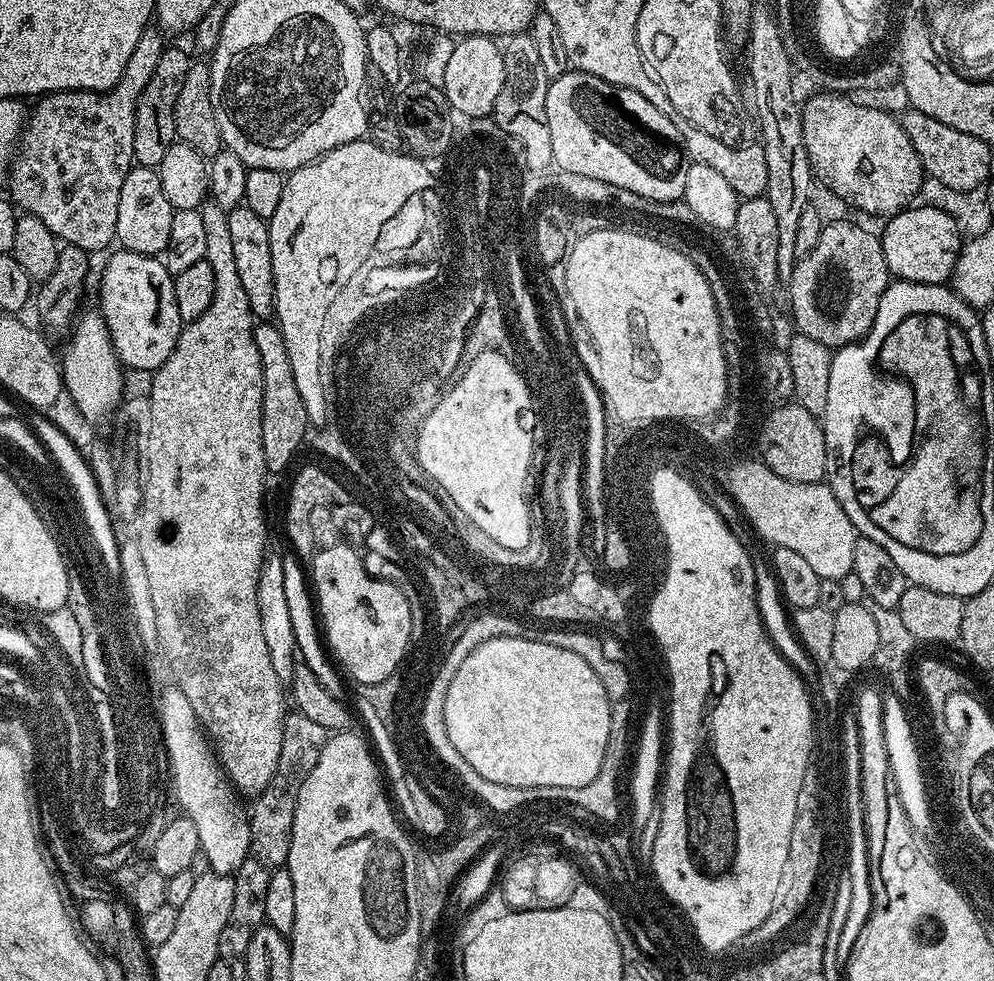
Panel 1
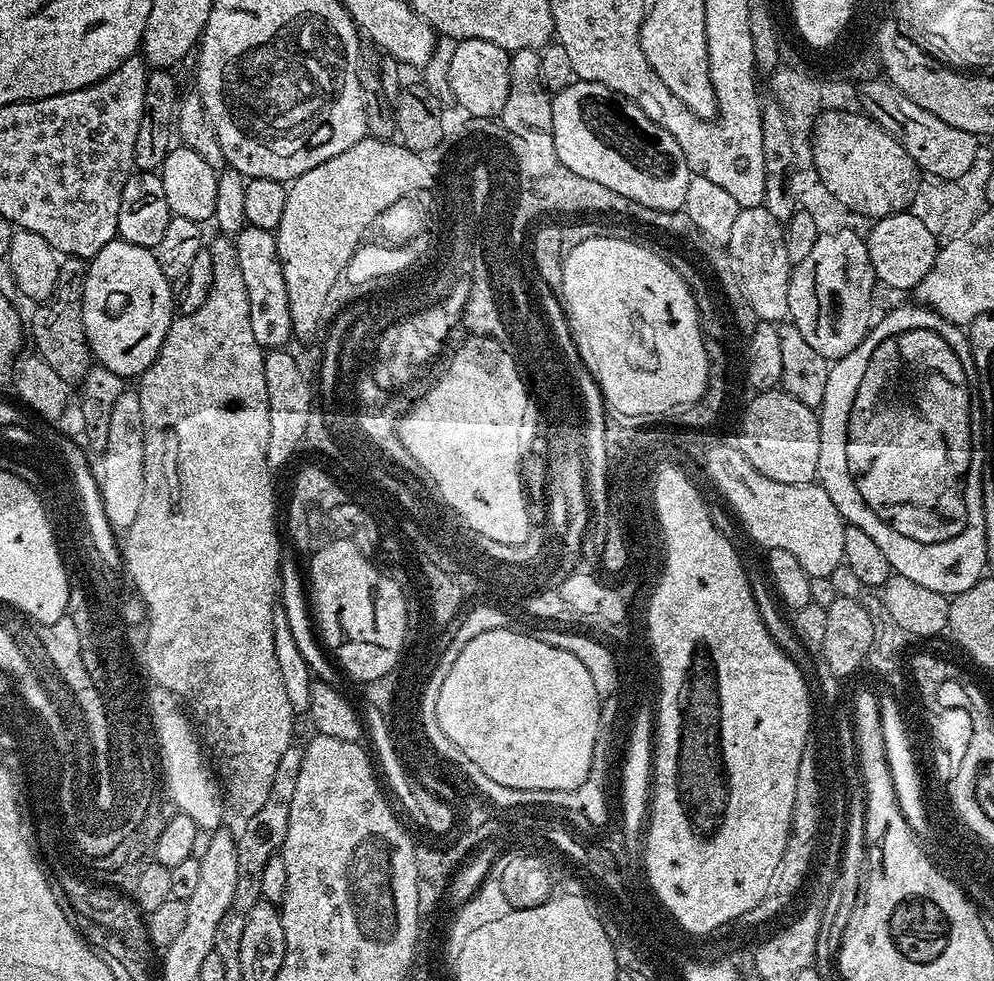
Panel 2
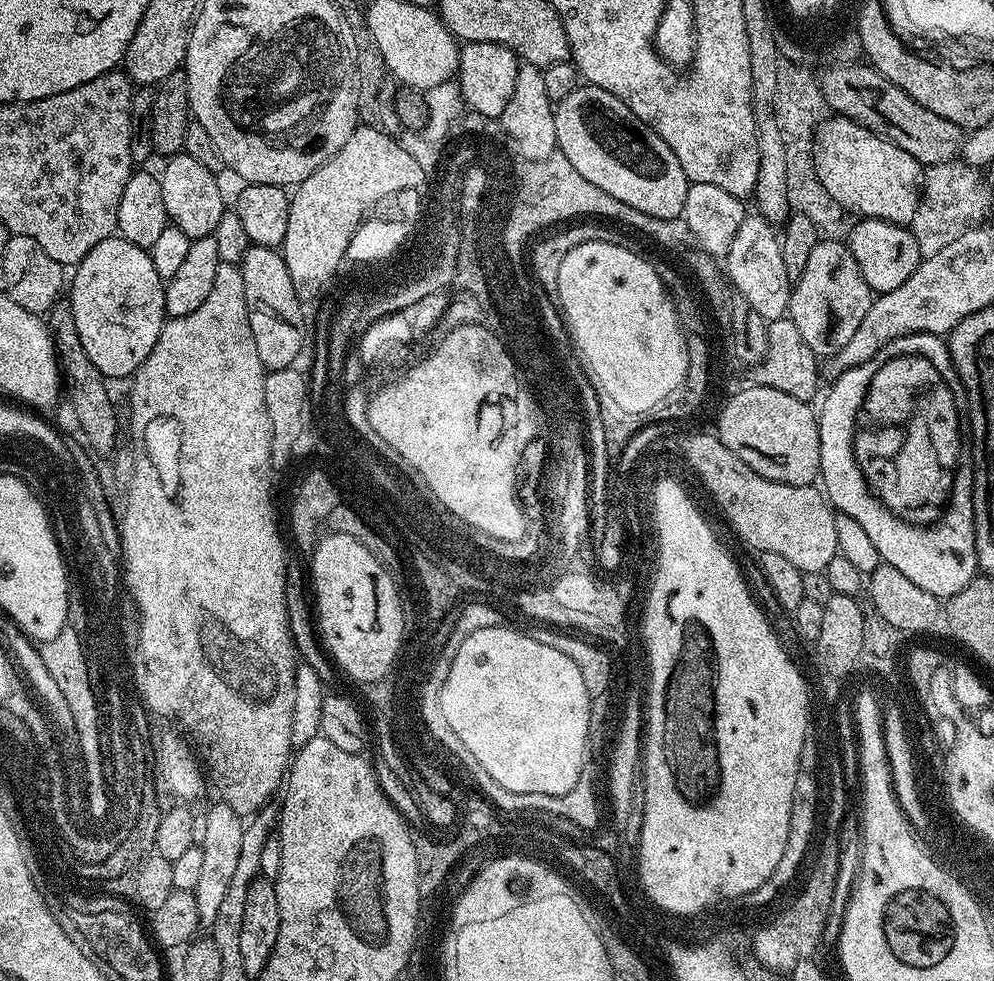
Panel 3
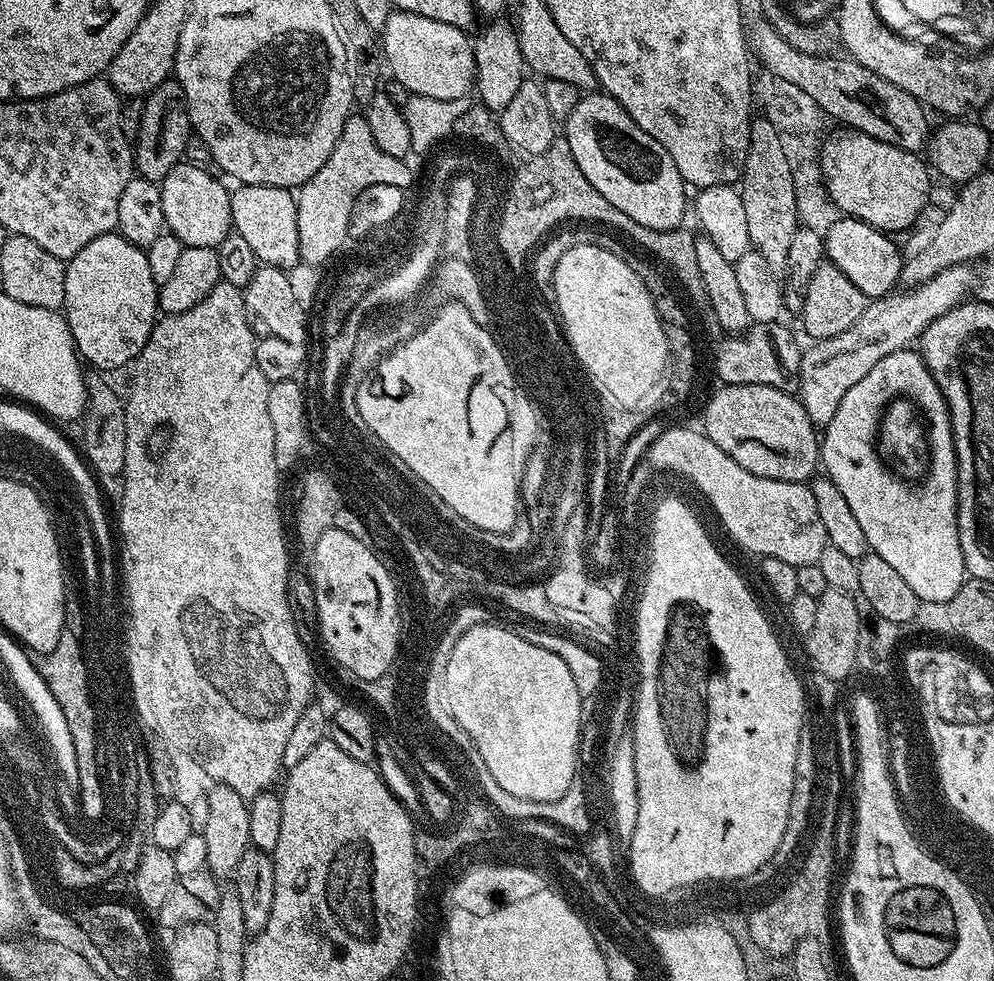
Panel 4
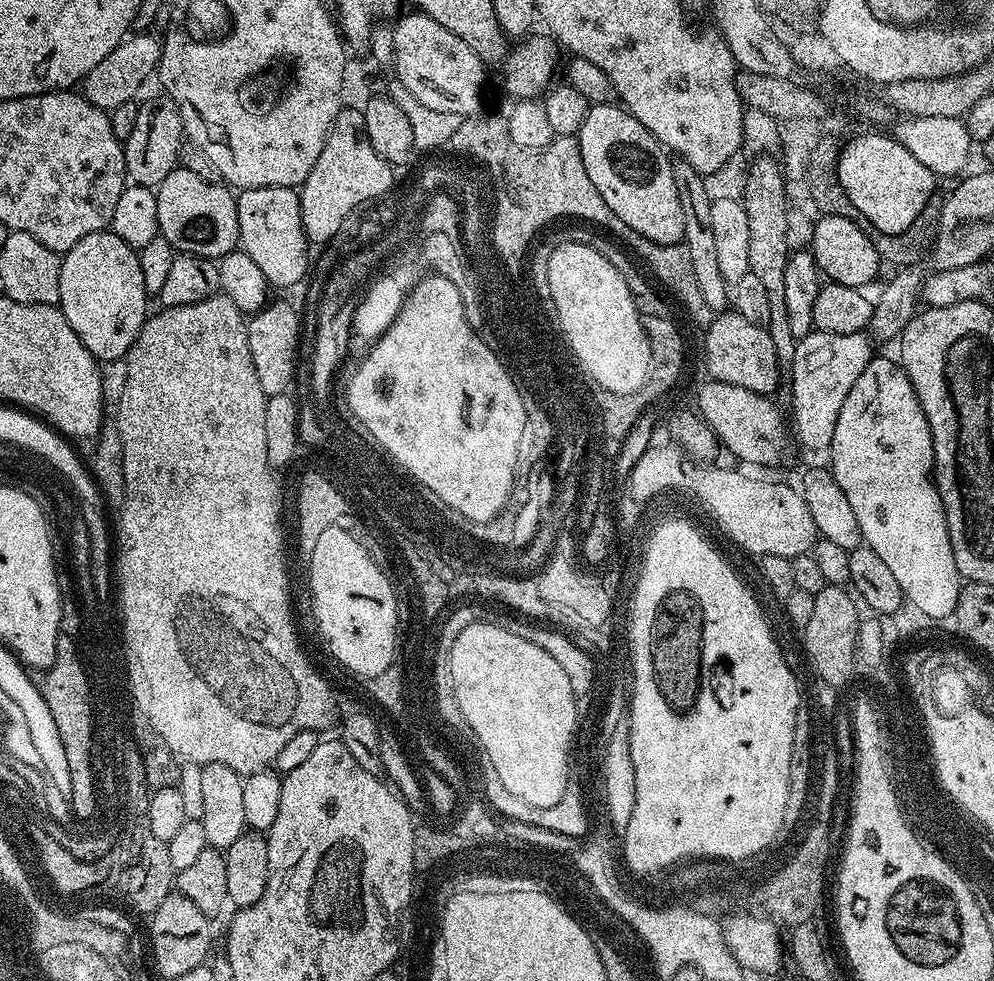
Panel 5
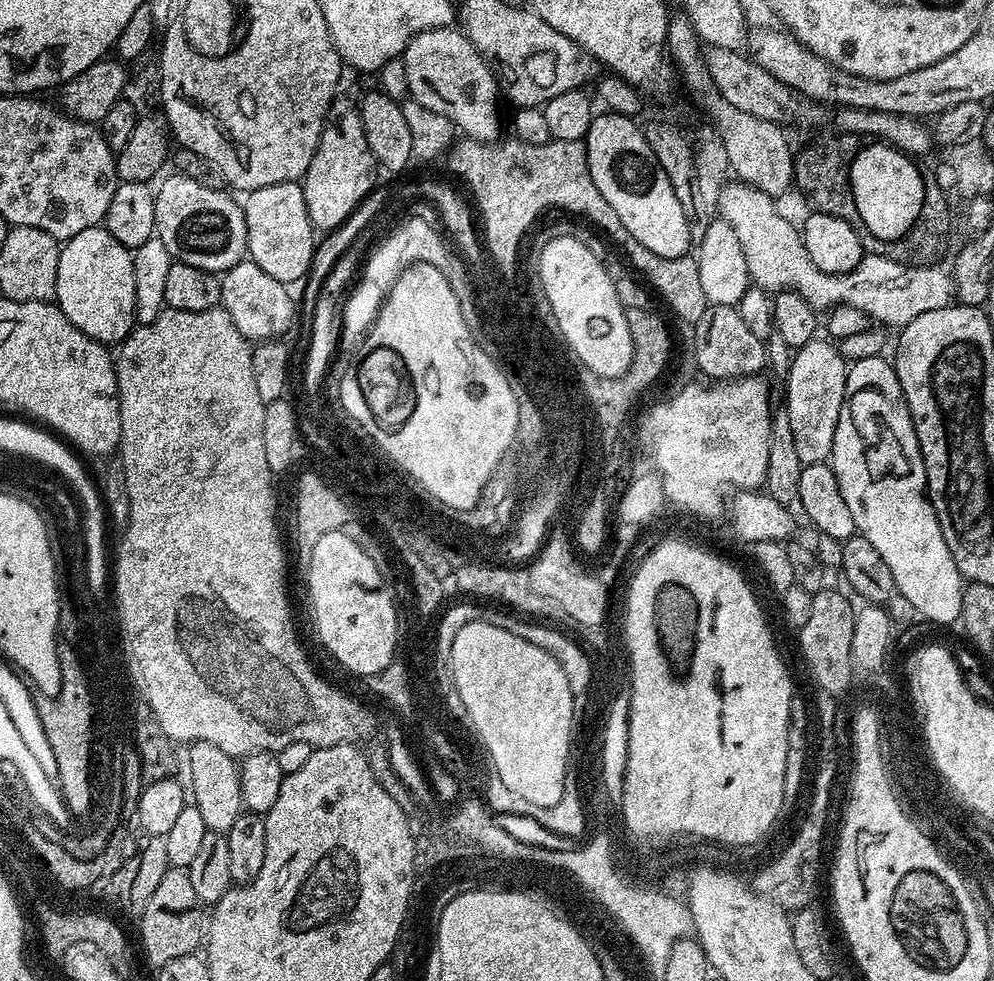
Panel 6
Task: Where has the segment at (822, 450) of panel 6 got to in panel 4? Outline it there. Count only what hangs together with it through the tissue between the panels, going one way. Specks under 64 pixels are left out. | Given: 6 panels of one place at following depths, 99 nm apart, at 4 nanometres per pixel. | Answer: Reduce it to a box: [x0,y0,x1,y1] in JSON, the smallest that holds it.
[798,263,977,426]

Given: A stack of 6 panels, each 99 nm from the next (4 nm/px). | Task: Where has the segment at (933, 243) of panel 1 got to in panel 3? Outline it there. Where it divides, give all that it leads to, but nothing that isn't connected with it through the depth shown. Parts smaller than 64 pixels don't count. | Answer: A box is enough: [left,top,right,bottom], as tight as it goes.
[846,219,922,294]

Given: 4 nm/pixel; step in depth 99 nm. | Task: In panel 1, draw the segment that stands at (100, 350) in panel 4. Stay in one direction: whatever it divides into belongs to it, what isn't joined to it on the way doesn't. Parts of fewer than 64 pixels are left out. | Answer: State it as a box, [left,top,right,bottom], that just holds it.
[98,250,182,372]

